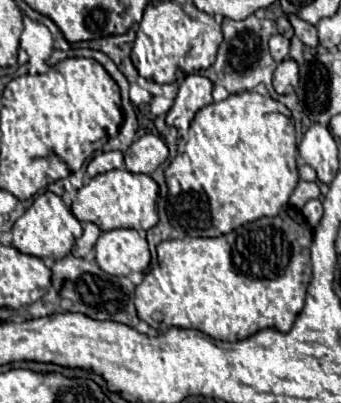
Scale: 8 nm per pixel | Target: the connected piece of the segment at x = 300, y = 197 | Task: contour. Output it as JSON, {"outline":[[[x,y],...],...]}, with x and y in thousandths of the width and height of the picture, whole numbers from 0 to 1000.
{"outline":[[[883,447],[865,467],[865,476],[853,481],[853,509],[883,521],[894,511],[894,501],[912,491],[935,491],[941,476],[935,476],[935,462],[924,452],[894,452]]]}

